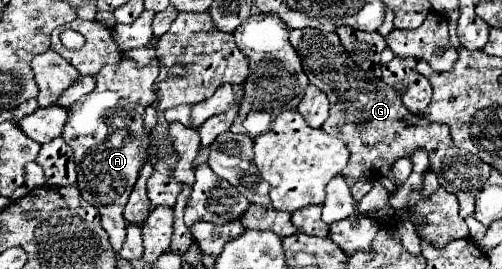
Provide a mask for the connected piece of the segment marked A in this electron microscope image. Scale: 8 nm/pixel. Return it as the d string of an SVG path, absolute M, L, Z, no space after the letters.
M124 56L116 64L104 66L96 76L94 92L82 96L68 110L68 122L62 132L66 144L74 150L74 164L78 172L76 184L82 196L98 208L102 216L102 226L108 232L112 248L116 252L120 252L124 244L128 226L122 210L138 180L140 168L152 156L150 150L142 150L142 138L146 138L144 112L150 104L156 102L156 78L156 64L138 68L136 62L128 56Z

